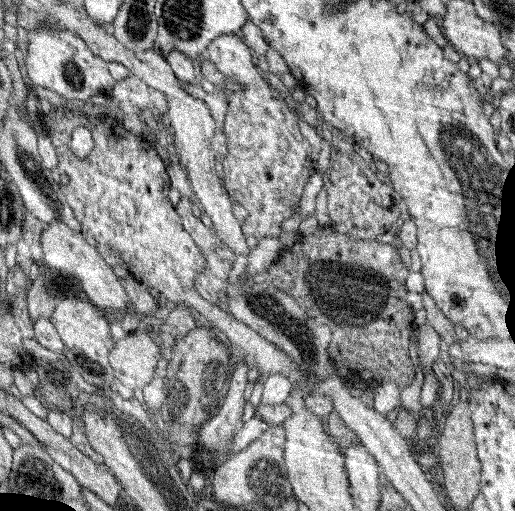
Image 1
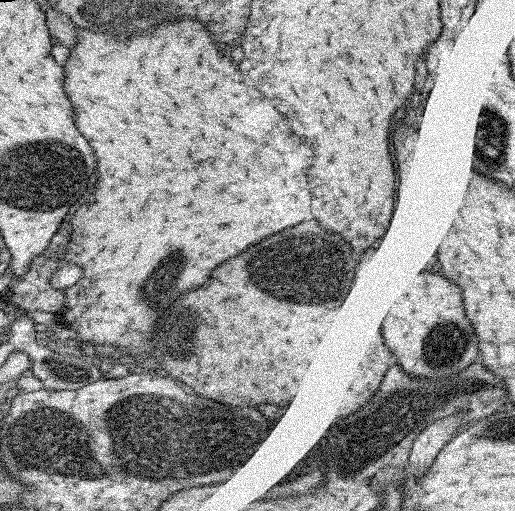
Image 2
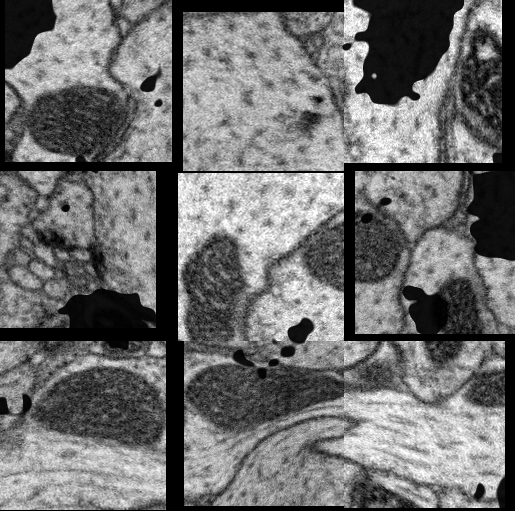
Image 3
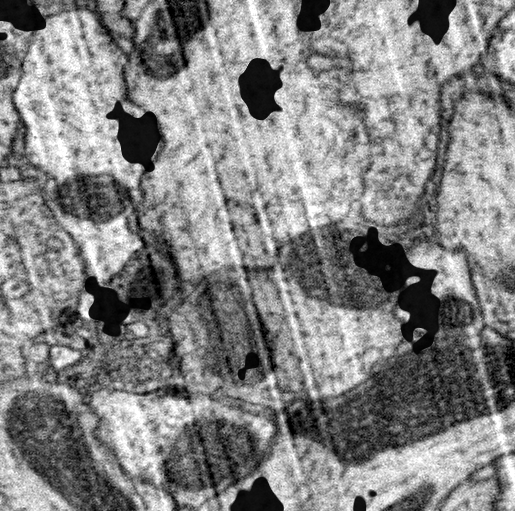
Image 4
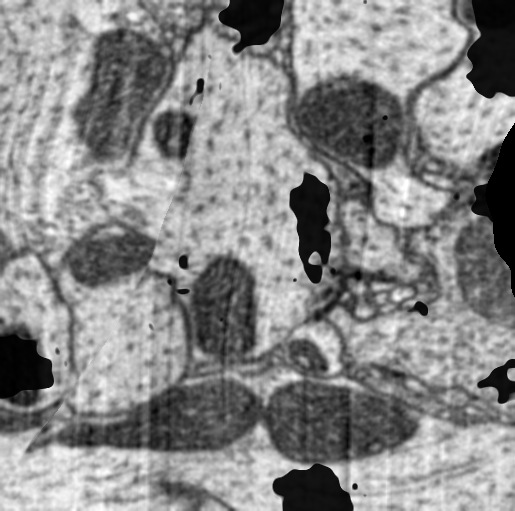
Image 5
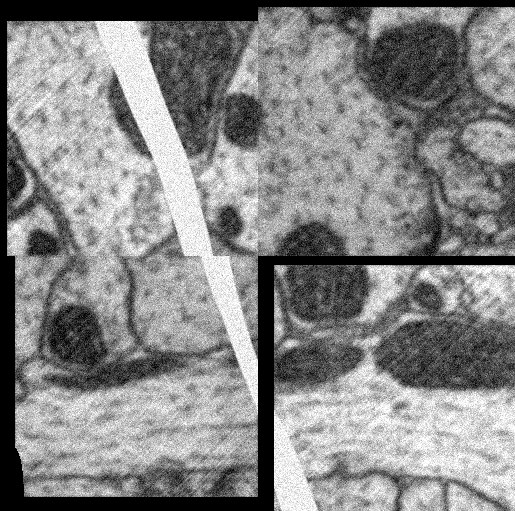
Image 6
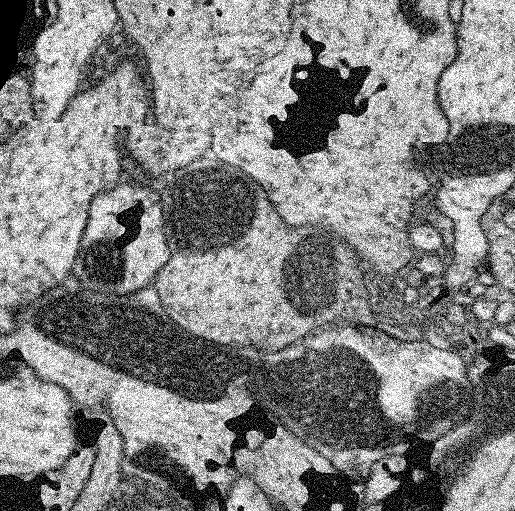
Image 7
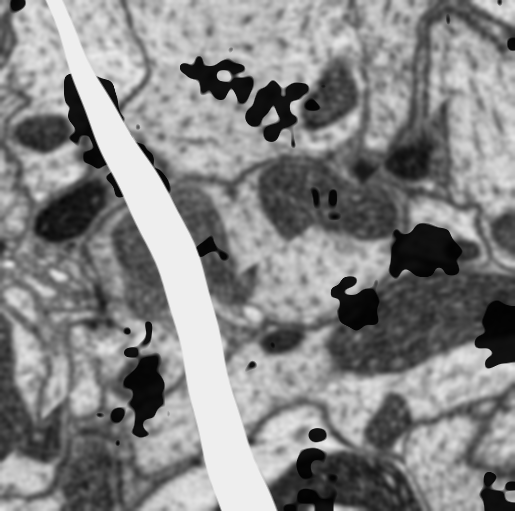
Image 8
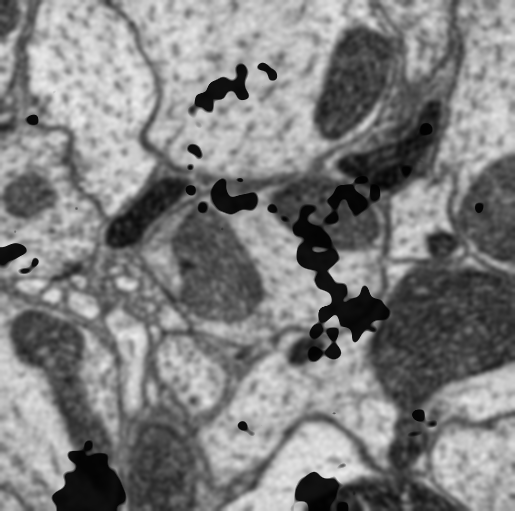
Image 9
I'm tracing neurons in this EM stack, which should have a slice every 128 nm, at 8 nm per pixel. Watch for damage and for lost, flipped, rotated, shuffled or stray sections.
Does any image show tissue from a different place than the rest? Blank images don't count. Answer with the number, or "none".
1

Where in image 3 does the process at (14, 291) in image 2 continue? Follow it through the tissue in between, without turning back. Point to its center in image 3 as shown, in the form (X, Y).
(73, 218)

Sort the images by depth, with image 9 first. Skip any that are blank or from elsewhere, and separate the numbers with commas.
9, 8, 4, 7, 2, 3, 5, 6

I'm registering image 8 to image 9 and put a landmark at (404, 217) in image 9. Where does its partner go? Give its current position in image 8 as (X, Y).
(421, 213)

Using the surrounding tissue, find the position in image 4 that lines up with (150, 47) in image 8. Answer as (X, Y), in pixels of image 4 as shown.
(166, 111)

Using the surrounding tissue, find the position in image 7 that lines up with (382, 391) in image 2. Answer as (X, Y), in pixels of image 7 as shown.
(160, 329)

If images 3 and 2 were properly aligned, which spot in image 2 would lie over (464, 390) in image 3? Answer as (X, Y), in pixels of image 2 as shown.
(451, 438)

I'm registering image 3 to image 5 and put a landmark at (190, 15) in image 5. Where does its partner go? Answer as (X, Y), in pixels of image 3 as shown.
(290, 28)

